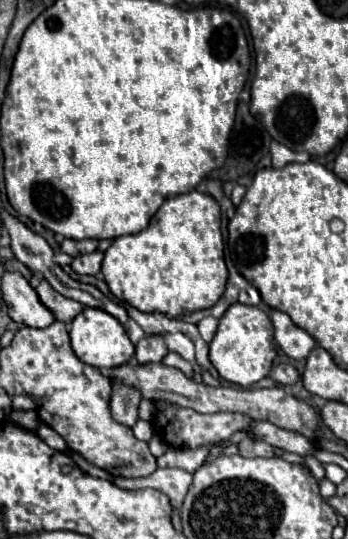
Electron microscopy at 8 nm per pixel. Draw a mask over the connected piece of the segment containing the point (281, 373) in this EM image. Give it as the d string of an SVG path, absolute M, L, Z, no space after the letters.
M278 363L278 365L274 365L272 367L272 371L270 371L270 377L276 381L276 383L280 383L280 385L294 385L298 379L300 379L300 375L298 375L298 371L290 365L290 363Z

